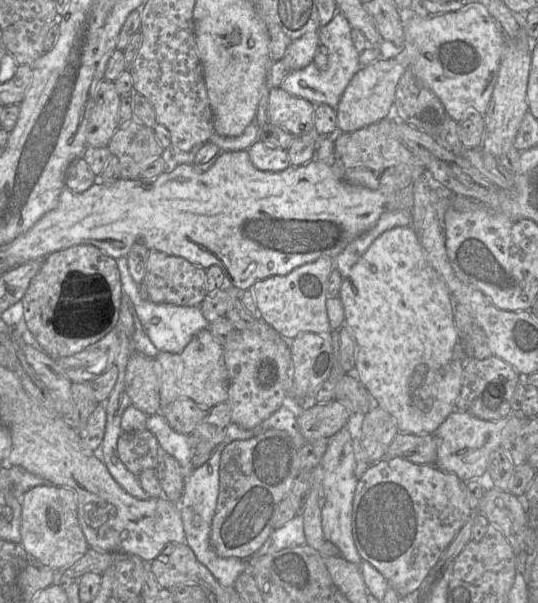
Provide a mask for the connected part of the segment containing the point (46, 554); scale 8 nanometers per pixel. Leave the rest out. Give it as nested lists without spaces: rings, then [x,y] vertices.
[[[51,484],[35,486],[21,497],[21,544],[27,554],[52,570],[63,570],[79,559],[89,545],[78,521],[73,490]]]

